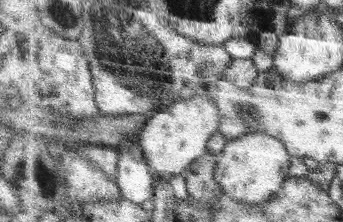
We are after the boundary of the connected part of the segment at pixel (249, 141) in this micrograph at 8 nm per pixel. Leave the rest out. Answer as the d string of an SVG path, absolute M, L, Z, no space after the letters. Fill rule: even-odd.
M252 132L230 141L226 146L219 156L217 181L221 183L223 192L232 195L236 202L264 204L276 198L290 179L292 156L280 138L268 132Z

